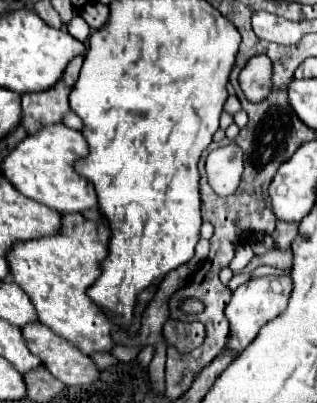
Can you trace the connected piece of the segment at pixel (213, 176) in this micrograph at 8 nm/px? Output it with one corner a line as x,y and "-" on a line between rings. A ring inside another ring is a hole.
234,142
212,150
206,158
208,182
220,196
230,196
238,188
243,168
244,152

